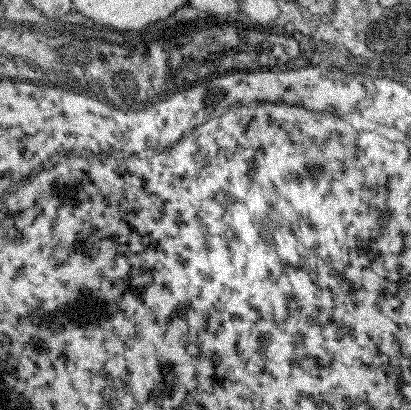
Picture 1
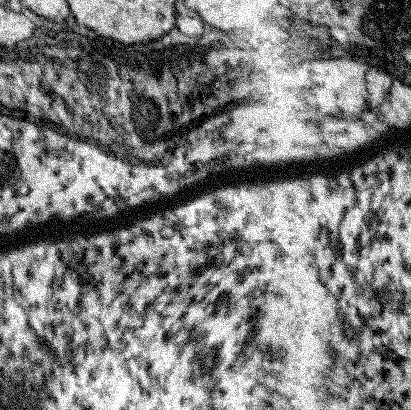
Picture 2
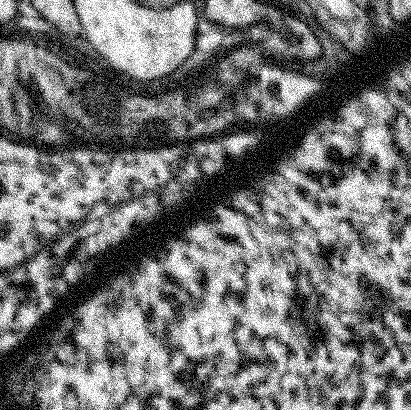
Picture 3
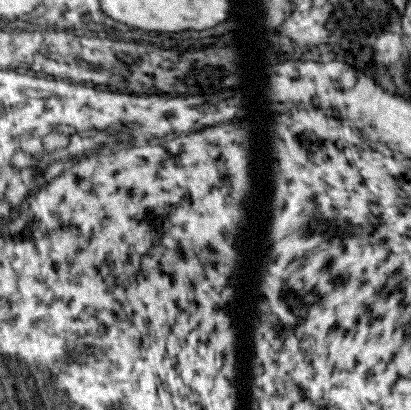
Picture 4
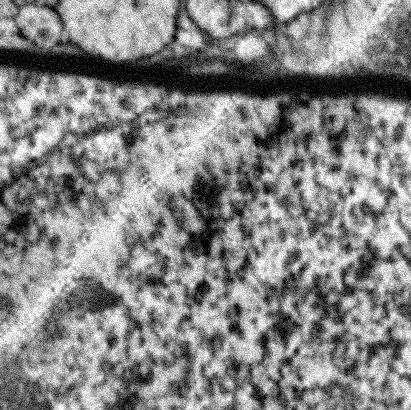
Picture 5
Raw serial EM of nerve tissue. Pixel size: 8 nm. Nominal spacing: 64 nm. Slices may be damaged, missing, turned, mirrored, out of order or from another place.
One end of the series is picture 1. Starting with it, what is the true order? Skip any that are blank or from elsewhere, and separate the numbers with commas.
1, 5, 3, 2, 4

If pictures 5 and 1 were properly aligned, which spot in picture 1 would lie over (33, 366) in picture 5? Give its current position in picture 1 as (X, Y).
(24, 373)

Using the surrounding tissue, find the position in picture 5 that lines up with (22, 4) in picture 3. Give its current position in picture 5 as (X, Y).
(0, 24)

